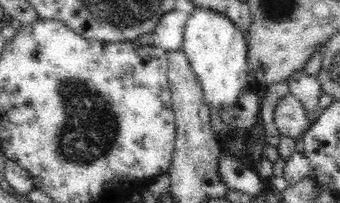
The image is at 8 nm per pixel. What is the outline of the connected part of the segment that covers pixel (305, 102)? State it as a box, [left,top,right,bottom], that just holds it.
[286,72,323,120]

